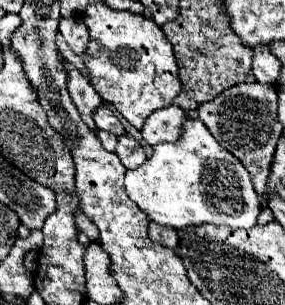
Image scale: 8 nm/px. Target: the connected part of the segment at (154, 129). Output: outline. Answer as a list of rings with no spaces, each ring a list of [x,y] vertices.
[[[167,105],[161,107],[159,111],[155,111],[143,125],[141,133],[143,139],[149,145],[159,145],[159,143],[175,143],[175,139],[179,139],[181,135],[181,127],[183,127],[183,119],[189,119],[187,111],[183,111],[181,107],[175,105]]]

